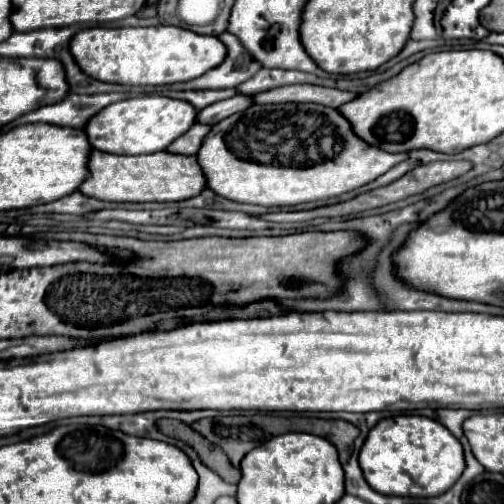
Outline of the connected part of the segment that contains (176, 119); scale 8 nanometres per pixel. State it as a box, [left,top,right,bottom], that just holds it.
[87,95,197,155]

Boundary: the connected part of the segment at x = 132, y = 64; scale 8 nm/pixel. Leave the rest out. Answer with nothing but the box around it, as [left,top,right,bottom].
[71,27,227,85]

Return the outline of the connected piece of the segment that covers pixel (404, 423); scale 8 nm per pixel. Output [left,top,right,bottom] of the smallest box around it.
[359,415,465,497]

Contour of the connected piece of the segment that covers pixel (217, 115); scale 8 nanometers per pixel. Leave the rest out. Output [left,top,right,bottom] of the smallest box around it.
[199,93,253,125]

